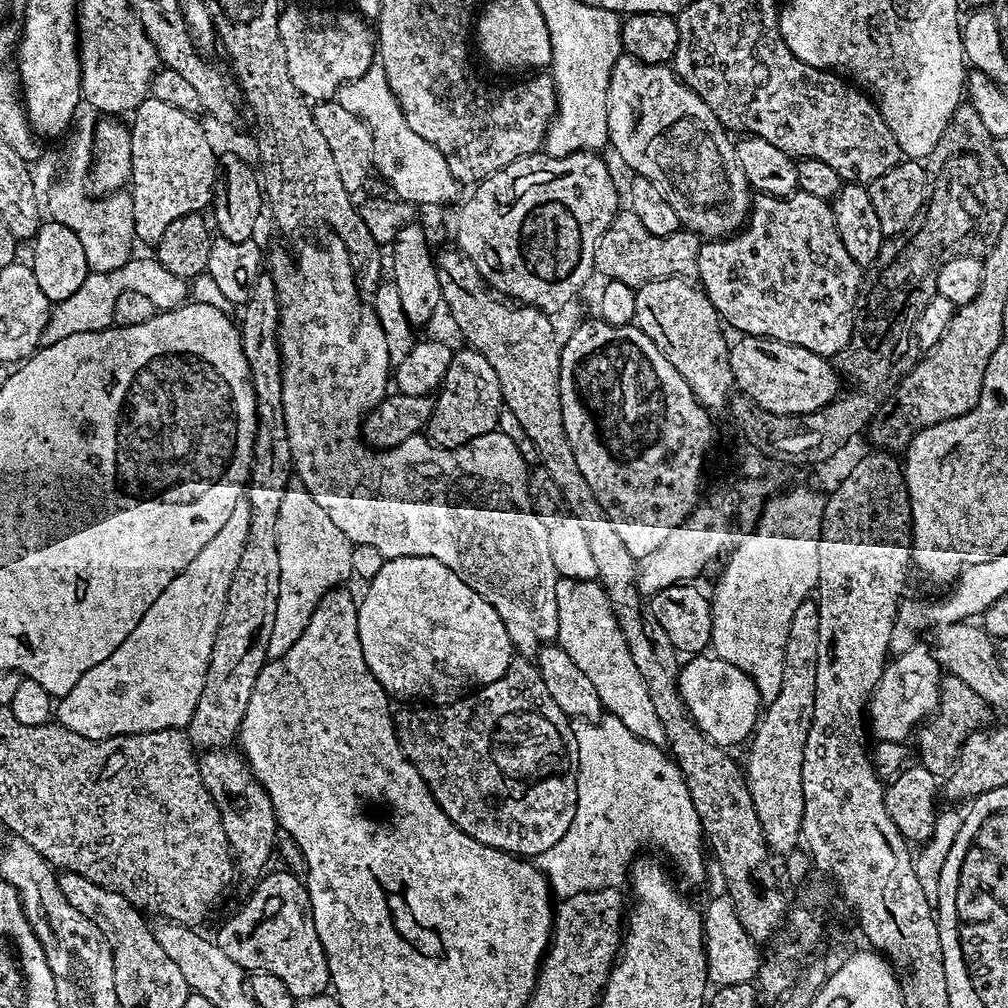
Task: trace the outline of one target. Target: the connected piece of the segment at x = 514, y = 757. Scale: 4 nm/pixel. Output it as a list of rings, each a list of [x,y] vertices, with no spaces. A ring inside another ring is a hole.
[[[514,658],[506,666],[506,674],[498,678],[498,682],[490,682],[486,686],[469,691],[461,700],[456,700],[453,704],[444,704],[441,708],[424,708],[428,706],[404,706],[401,712],[397,711],[394,716],[396,725],[396,737],[406,754],[406,758],[422,774],[426,786],[430,790],[432,797],[442,806],[446,818],[458,826],[470,838],[482,842],[486,846],[494,846],[503,852],[511,852],[513,856],[521,858],[538,858],[566,830],[570,830],[570,822],[574,822],[574,810],[576,809],[576,733],[573,721],[565,712],[558,710],[554,703],[554,698],[546,694],[546,685],[542,683],[542,674],[536,669],[535,663],[528,658]]]

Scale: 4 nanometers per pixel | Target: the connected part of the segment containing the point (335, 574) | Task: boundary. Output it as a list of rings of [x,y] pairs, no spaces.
[[[289,486],[282,494],[282,504],[278,506],[278,566],[280,585],[278,586],[278,610],[274,614],[274,627],[268,647],[269,660],[279,660],[294,642],[298,634],[310,622],[310,614],[318,602],[332,588],[339,588],[344,579],[352,576],[352,541],[334,526],[334,521],[326,515],[326,510],[314,502],[312,495],[303,486]]]

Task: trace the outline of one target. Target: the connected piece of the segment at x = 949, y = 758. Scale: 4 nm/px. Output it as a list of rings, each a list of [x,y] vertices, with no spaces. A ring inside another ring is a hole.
[[[945,675],[940,685],[940,705],[932,713],[930,719],[914,732],[914,741],[920,747],[918,764],[937,778],[947,777],[960,755],[960,747],[965,738],[981,727],[980,712],[988,712],[989,704],[970,690],[968,685],[952,675]],[[965,716],[965,717],[964,717]]]

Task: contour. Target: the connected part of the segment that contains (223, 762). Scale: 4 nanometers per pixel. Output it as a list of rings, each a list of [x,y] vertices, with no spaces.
[[[208,750],[203,753],[199,757],[198,760],[200,766],[200,775],[204,781],[204,785],[206,786],[206,790],[210,794],[210,798],[214,802],[214,806],[218,810],[218,814],[220,815],[220,821],[222,822],[222,830],[226,830],[226,838],[228,839],[228,848],[232,852],[233,861],[238,865],[238,872],[245,876],[249,882],[255,882],[260,879],[262,873],[269,867],[268,859],[272,856],[272,851],[276,848],[276,832],[278,836],[278,825],[276,823],[276,815],[274,814],[274,808],[272,803],[270,802],[268,795],[266,794],[265,790],[259,783],[257,783],[256,779],[250,773],[250,769],[241,753],[236,750]]]

